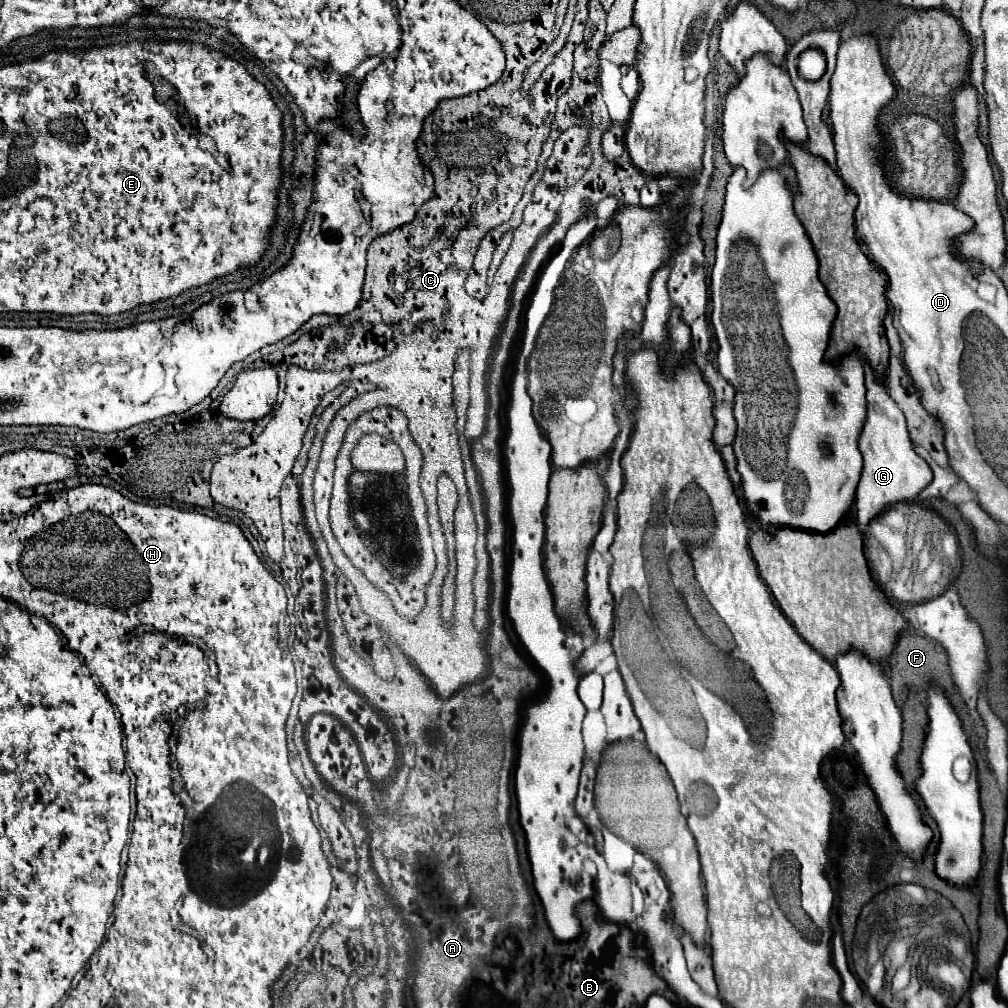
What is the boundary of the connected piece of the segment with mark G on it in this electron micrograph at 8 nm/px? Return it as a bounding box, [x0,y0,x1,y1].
[855,365,931,529]

